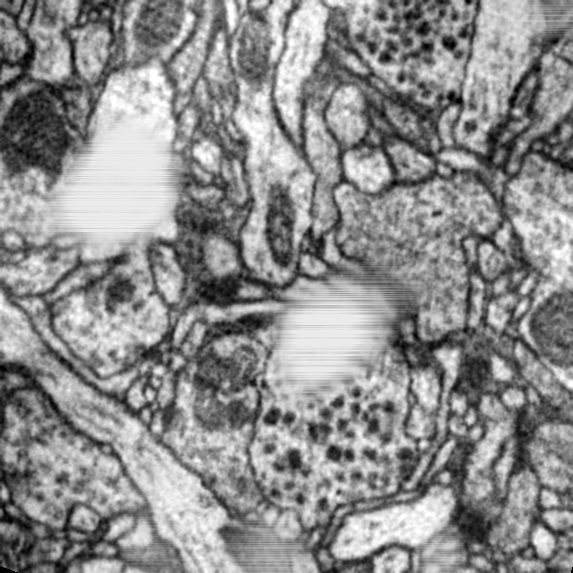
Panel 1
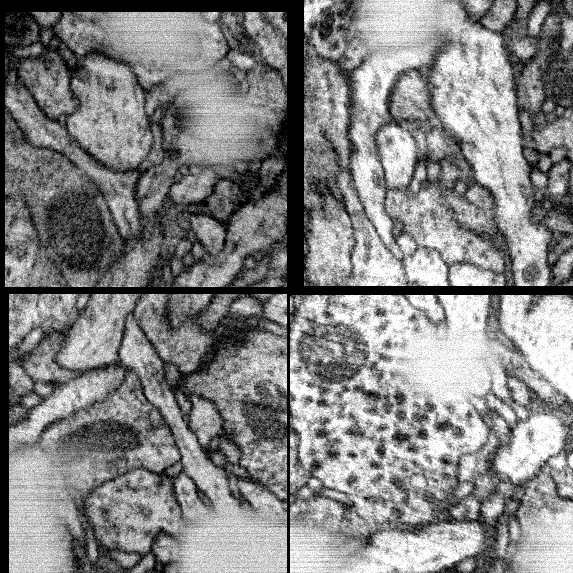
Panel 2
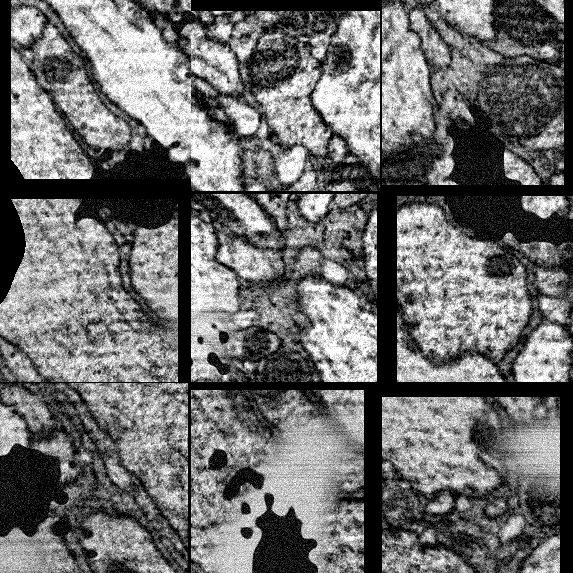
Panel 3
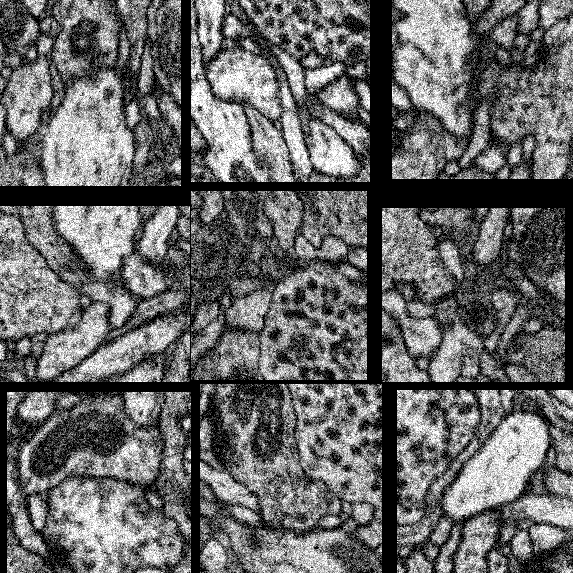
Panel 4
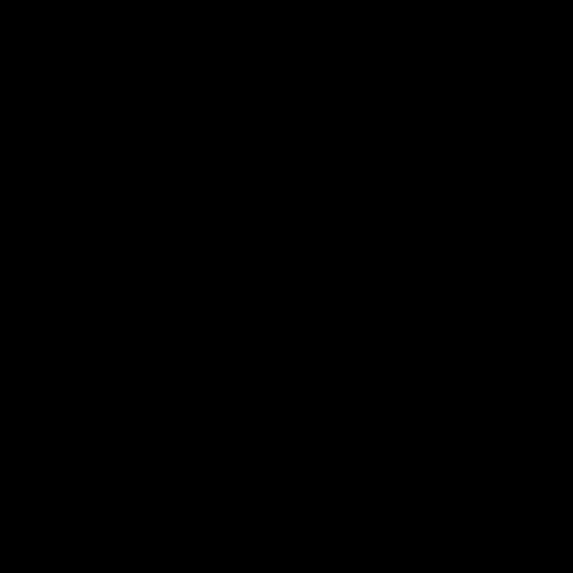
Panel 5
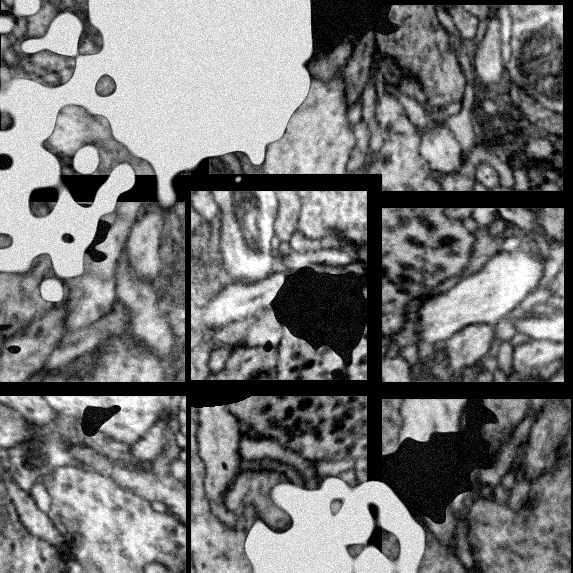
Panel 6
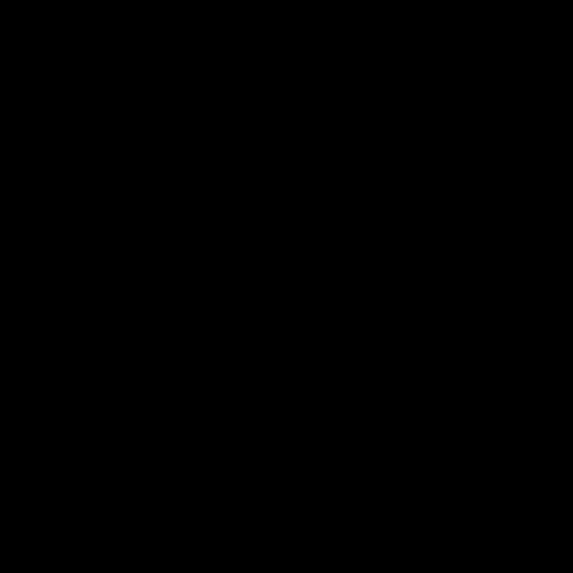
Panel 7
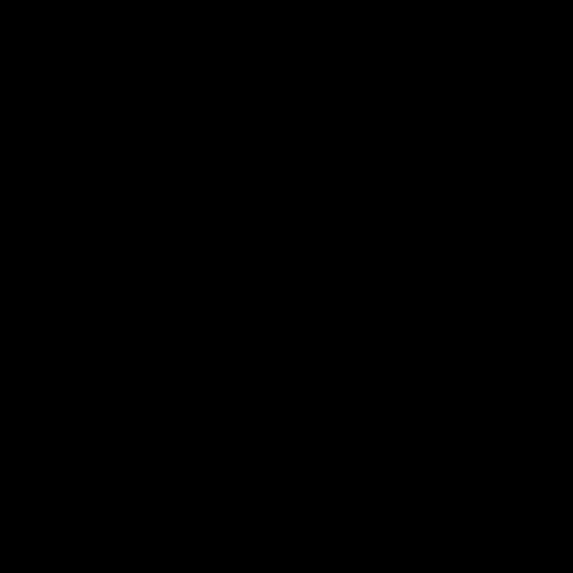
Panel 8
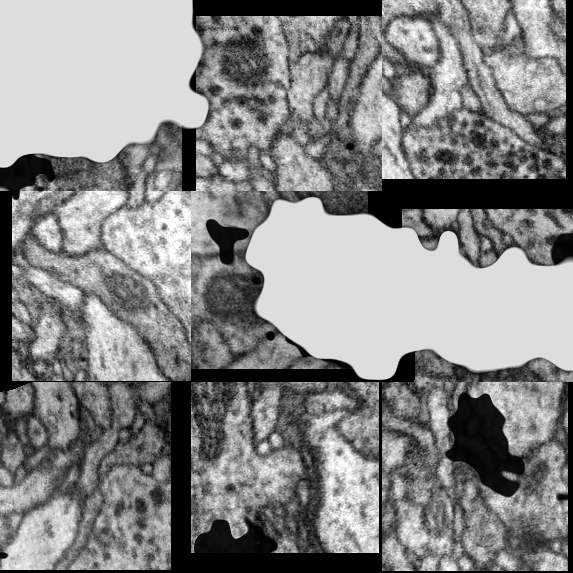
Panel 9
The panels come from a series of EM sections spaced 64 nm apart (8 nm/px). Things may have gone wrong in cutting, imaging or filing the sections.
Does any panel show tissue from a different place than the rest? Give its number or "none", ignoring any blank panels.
3

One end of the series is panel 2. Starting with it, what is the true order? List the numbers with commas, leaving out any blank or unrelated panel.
2, 9, 4, 6, 1

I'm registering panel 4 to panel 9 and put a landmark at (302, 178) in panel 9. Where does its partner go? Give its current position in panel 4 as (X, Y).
(283, 220)

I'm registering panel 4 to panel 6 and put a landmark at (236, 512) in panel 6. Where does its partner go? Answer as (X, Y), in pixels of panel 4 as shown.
(229, 92)

